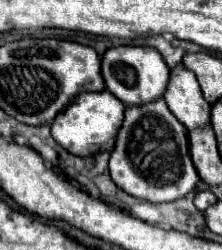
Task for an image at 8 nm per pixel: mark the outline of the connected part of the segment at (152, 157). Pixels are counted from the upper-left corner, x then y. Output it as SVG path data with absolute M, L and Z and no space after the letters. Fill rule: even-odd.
M160 98L144 106L128 106L116 146L110 154L110 176L126 194L148 202L174 202L190 194L200 176L190 160L188 130Z

